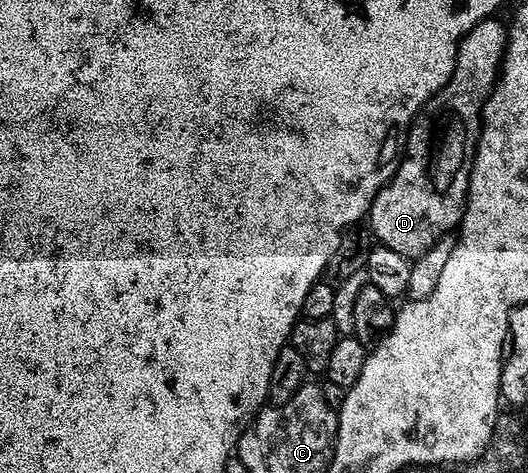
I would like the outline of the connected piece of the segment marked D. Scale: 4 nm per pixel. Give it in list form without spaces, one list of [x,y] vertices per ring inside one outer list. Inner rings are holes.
[[[490,19],[479,22],[475,27],[471,27],[471,31],[467,31],[467,35],[457,45],[457,62],[453,68],[453,74],[435,96],[425,105],[425,108],[418,113],[413,120],[413,124],[409,126],[409,135],[405,138],[405,151],[401,159],[400,165],[397,166],[395,175],[385,186],[379,191],[379,195],[375,195],[373,206],[367,214],[367,225],[371,230],[372,236],[376,238],[380,244],[397,251],[399,255],[403,255],[408,259],[416,259],[424,255],[430,247],[445,233],[453,233],[461,224],[461,217],[465,214],[465,196],[469,193],[469,173],[473,169],[473,157],[477,153],[477,141],[481,138],[481,111],[485,107],[485,101],[493,92],[493,87],[497,83],[497,78],[501,72],[501,62],[505,59],[505,48],[509,42],[509,30],[506,22],[497,21],[498,19]]]

